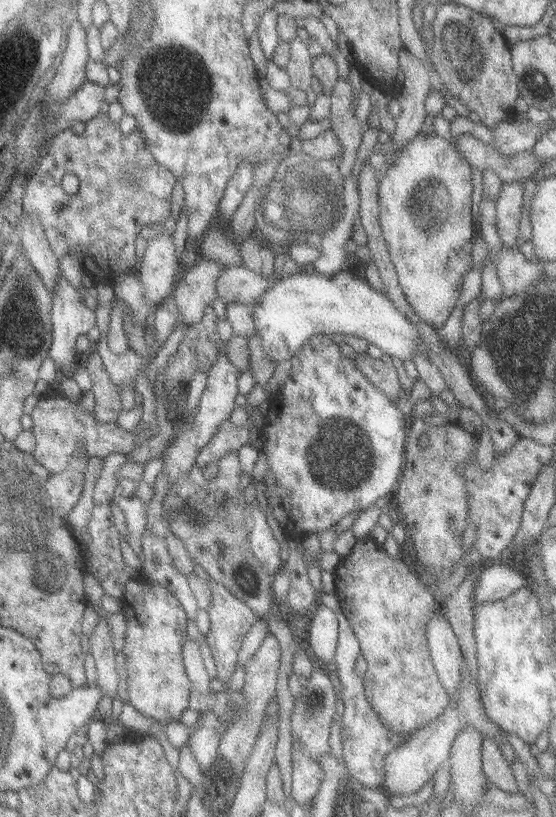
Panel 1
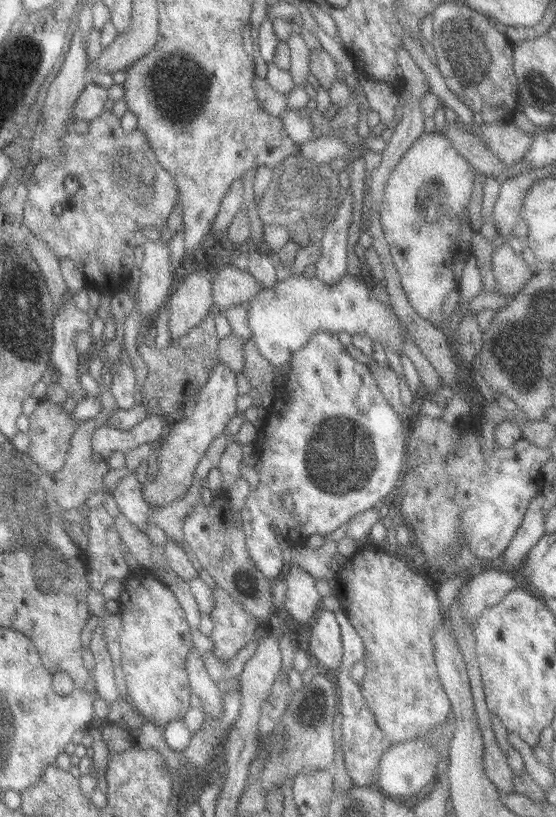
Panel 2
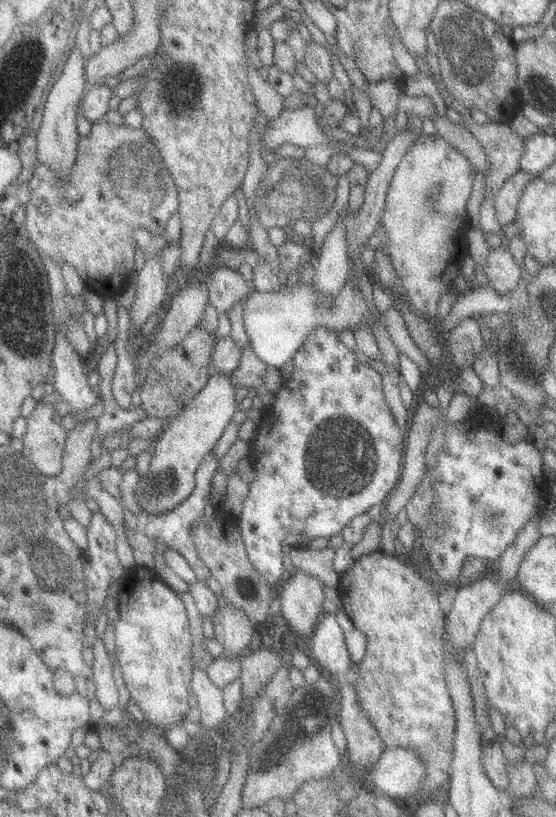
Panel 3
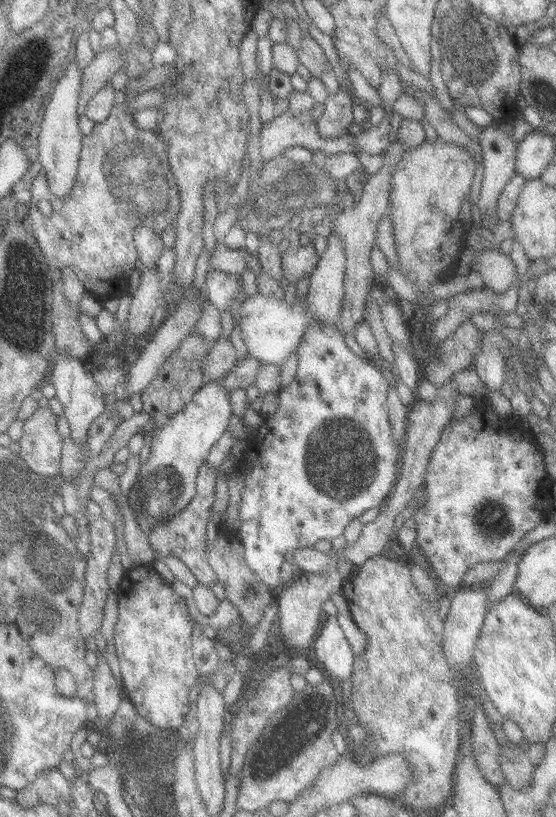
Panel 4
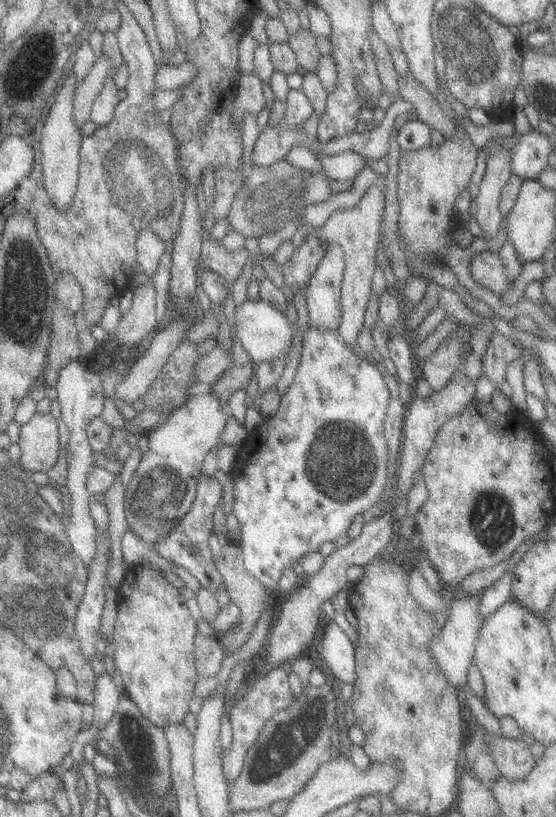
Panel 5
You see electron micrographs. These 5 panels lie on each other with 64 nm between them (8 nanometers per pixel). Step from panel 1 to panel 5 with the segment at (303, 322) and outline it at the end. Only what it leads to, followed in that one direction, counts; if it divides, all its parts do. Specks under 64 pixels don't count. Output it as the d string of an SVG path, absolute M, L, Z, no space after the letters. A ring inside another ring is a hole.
M261 300L256 302L243 301L235 307L234 316L235 322L233 322L231 330L237 342L241 345L243 352L254 363L265 362L287 352L292 336L297 330L295 322L289 325L284 312L279 312L271 304Z

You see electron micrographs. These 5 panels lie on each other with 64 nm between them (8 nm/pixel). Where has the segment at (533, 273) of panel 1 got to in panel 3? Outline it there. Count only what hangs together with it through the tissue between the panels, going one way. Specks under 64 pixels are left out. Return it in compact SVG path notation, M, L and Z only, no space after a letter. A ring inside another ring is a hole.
M491 247L485 255L483 272L488 286L499 294L505 294L516 290L521 267L513 261L507 247Z

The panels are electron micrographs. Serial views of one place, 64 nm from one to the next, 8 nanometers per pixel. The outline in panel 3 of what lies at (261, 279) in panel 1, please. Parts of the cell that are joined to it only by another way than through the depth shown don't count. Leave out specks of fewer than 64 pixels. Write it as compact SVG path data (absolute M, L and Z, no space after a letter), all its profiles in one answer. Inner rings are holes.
M209 267L204 279L208 304L217 312L226 312L237 301L243 301L251 292L252 285L237 270L225 267Z

